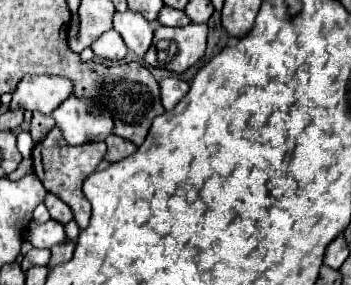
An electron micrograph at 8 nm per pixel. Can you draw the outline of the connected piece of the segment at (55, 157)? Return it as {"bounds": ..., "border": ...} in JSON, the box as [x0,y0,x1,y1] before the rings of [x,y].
{"bounds":[32,128,106,230],"border":[[[52,128],[52,132],[48,132],[48,136],[40,144],[36,144],[32,150],[34,174],[40,178],[40,182],[44,184],[48,192],[56,194],[62,202],[66,202],[72,208],[74,220],[78,222],[80,230],[84,230],[90,222],[90,202],[86,200],[82,192],[82,184],[96,170],[96,166],[104,160],[104,156],[106,156],[104,142],[88,142],[80,146],[70,146],[68,142],[64,142],[64,136],[60,134],[58,128]]]}

